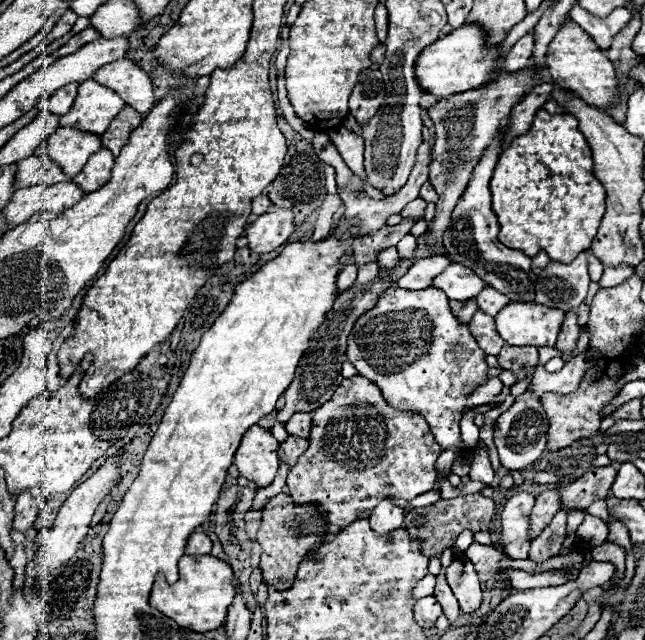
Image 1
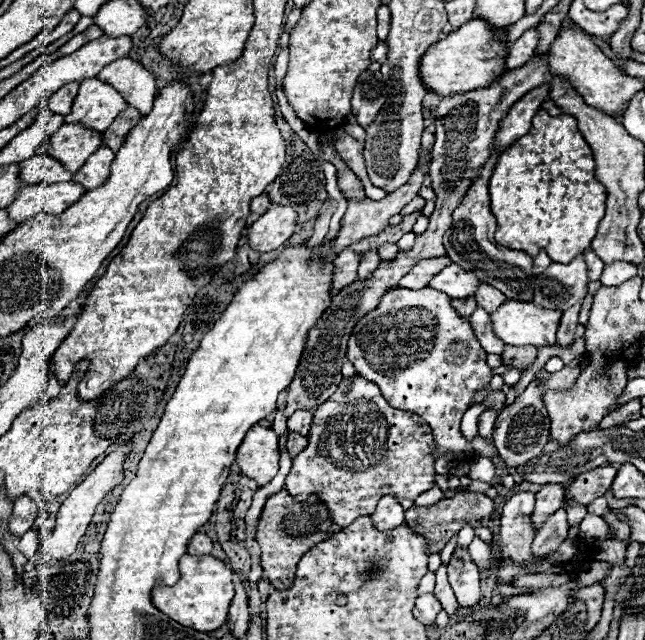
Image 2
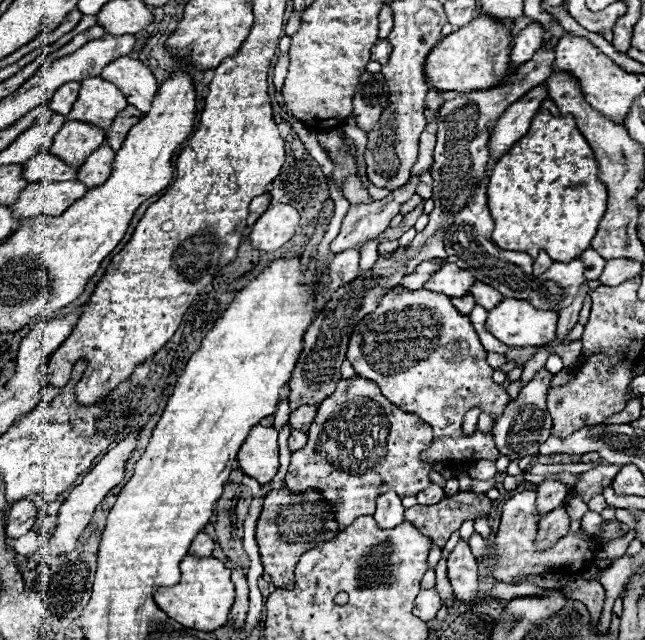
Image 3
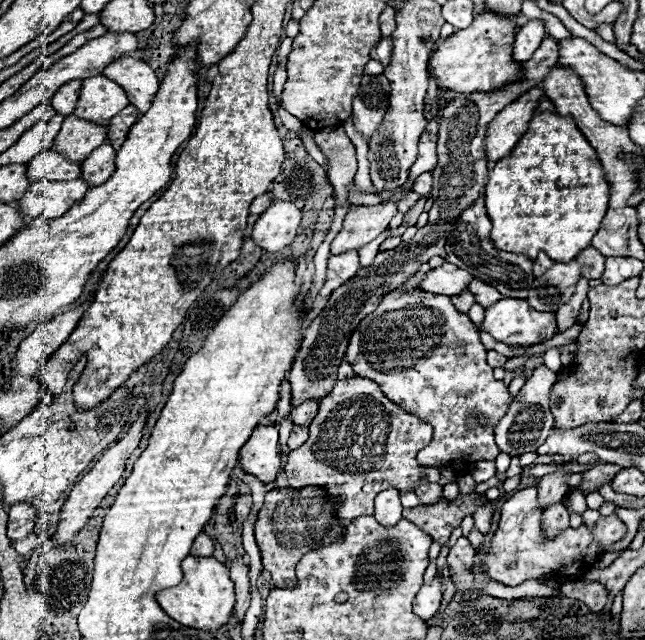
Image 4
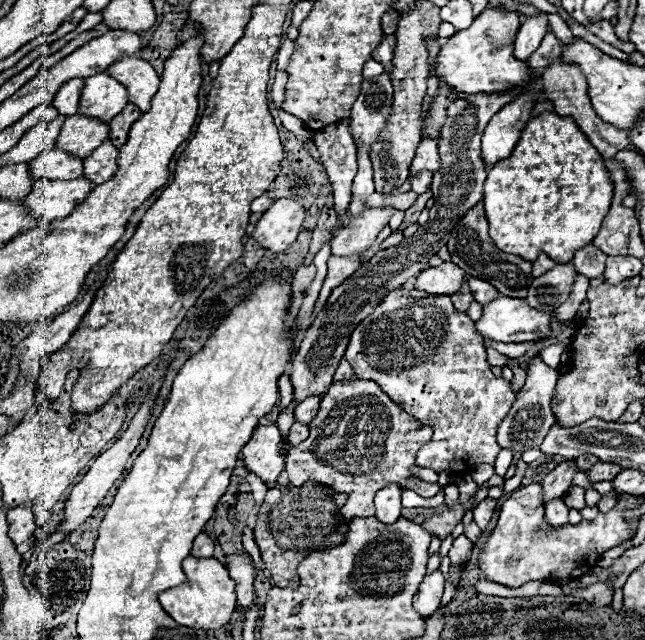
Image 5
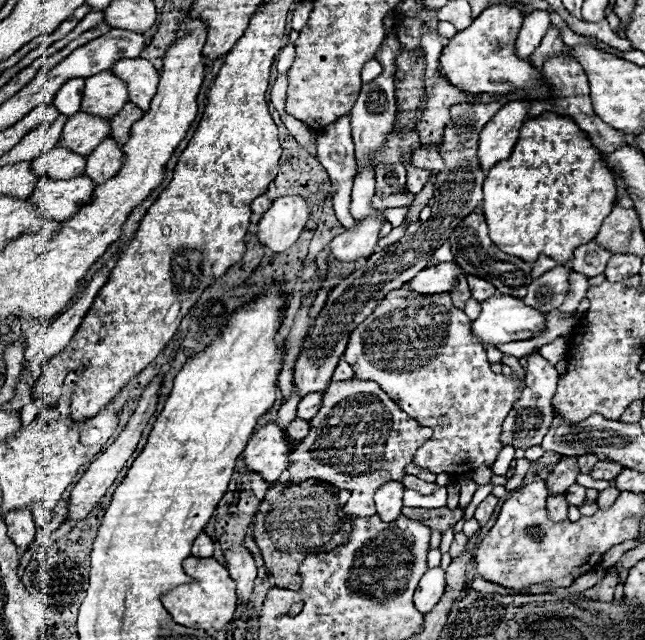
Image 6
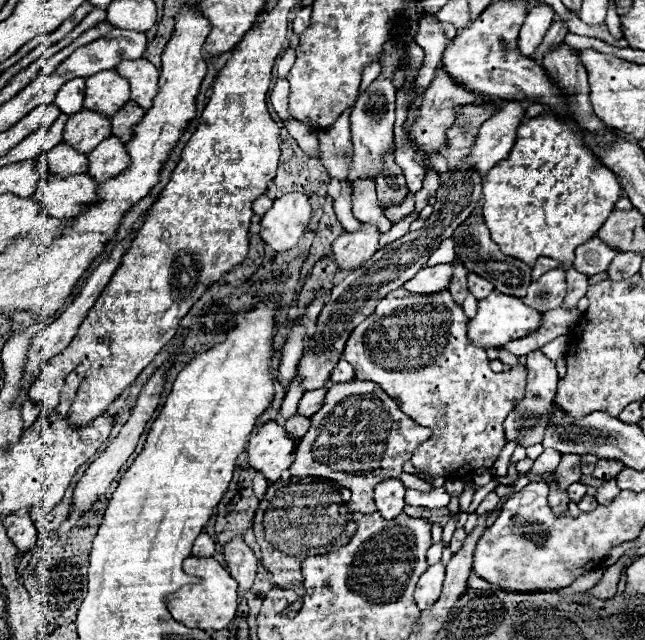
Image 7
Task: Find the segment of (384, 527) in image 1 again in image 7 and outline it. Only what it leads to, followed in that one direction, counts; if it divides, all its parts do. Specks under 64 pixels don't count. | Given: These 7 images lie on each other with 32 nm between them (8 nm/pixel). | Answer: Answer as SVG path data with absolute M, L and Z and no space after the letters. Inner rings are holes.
M384 480L380 484L376 484L374 488L374 500L378 506L378 512L386 518L392 520L394 516L398 516L404 508L404 484L400 480Z

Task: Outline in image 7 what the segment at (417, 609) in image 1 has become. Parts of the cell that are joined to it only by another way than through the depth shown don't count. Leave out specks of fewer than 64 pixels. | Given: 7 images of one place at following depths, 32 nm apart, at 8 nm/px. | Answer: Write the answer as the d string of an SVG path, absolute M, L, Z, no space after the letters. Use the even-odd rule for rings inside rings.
M436 562L432 566L428 566L428 570L420 576L414 598L420 606L420 610L426 610L430 604L434 604L434 600L438 600L440 592L442 592L442 582L444 582L444 564Z

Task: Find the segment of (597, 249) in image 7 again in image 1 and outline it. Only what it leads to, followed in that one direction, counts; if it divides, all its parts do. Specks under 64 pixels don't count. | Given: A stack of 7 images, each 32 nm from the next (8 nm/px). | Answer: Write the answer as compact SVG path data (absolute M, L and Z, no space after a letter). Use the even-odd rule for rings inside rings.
M588 252L588 273L592 282L598 282L602 276L604 266L600 264L600 260L596 260L596 256L592 256L592 252Z

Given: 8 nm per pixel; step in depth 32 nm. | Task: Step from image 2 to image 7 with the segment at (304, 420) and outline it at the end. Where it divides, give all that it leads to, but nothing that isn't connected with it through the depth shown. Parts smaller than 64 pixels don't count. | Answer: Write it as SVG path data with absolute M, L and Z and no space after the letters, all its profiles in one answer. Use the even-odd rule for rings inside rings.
M324 384L322 388L316 388L316 390L304 392L304 396L300 398L300 404L298 404L298 414L302 414L302 416L316 414L322 408L322 404L324 404L326 388L328 388L328 384Z

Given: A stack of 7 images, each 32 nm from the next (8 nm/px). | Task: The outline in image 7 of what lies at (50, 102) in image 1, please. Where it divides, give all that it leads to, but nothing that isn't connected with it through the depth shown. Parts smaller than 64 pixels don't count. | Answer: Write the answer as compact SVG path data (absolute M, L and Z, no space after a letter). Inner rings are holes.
M74 78L66 82L58 94L54 104L64 112L64 114L76 114L84 106L84 88L86 88L86 78Z

